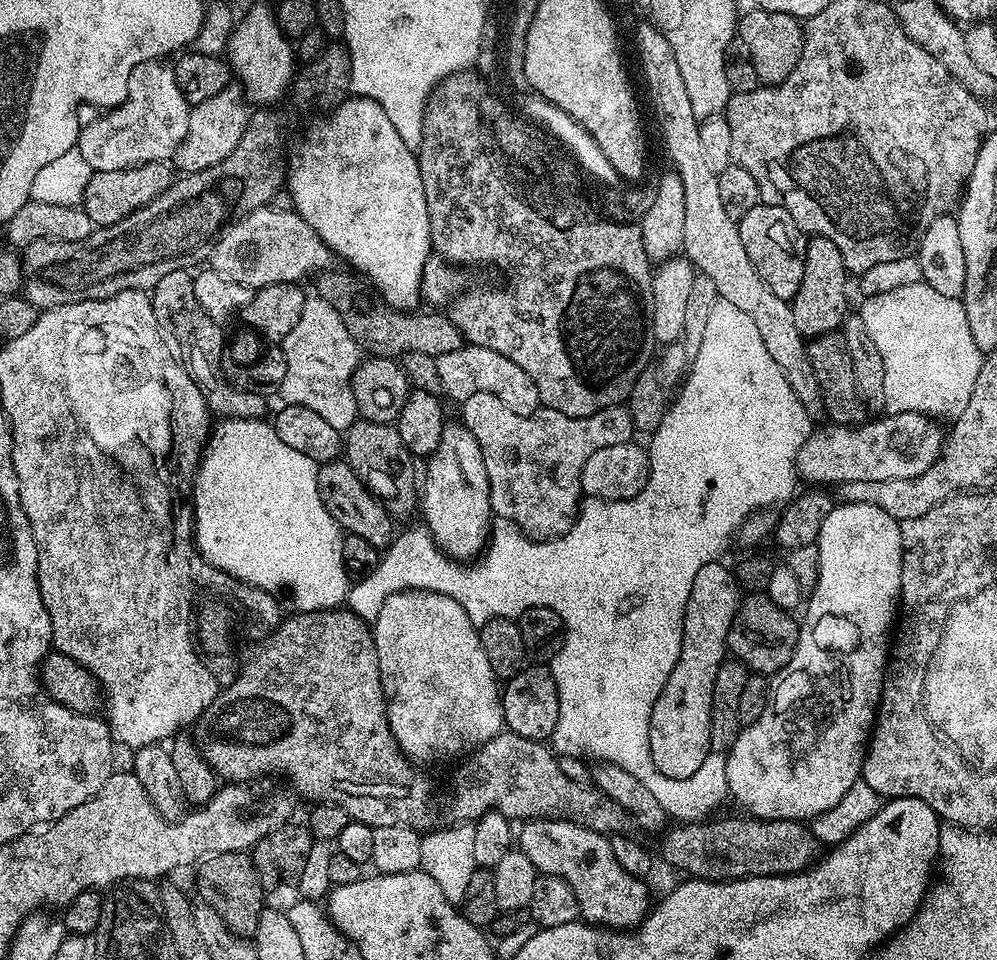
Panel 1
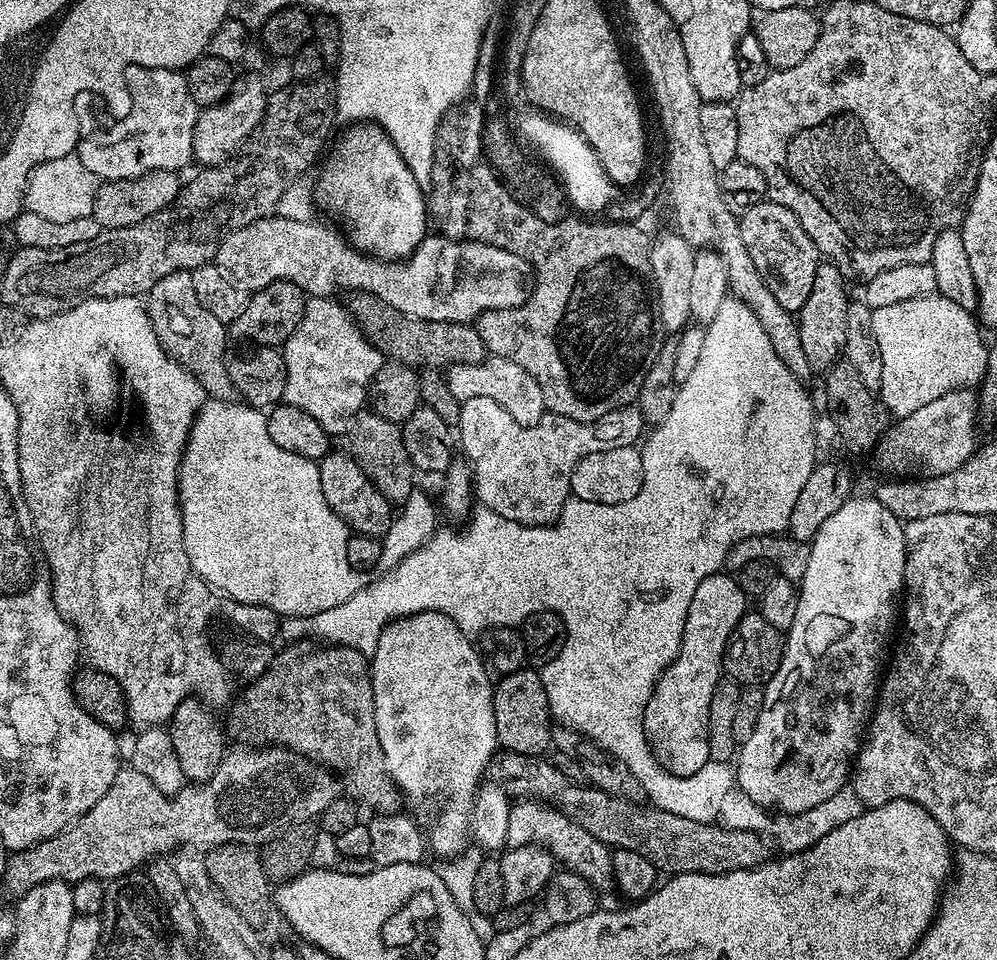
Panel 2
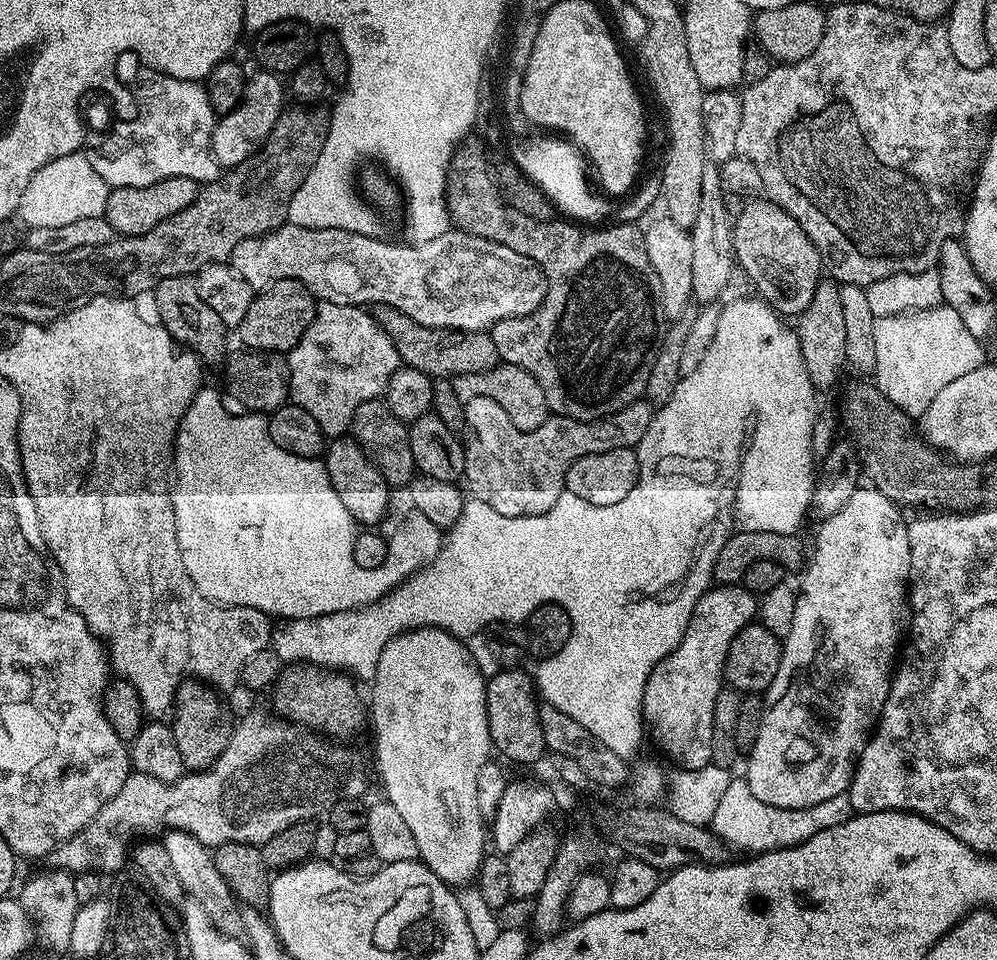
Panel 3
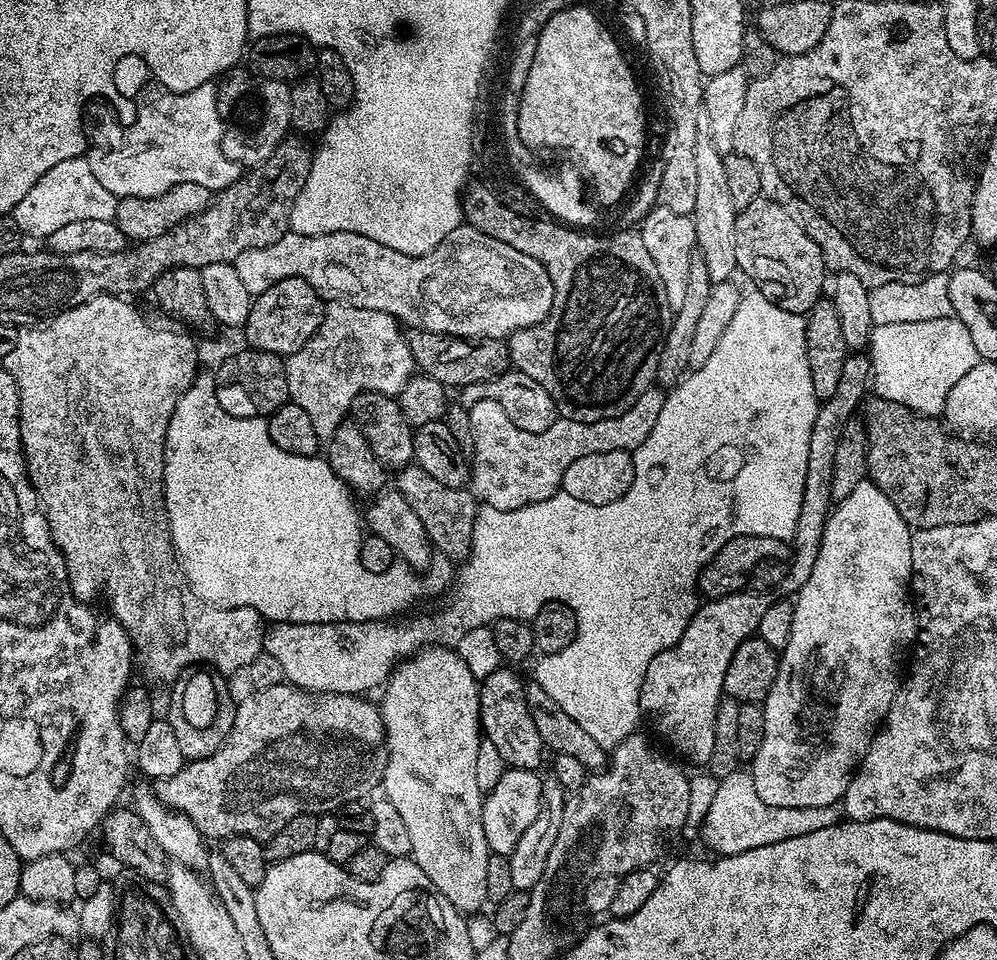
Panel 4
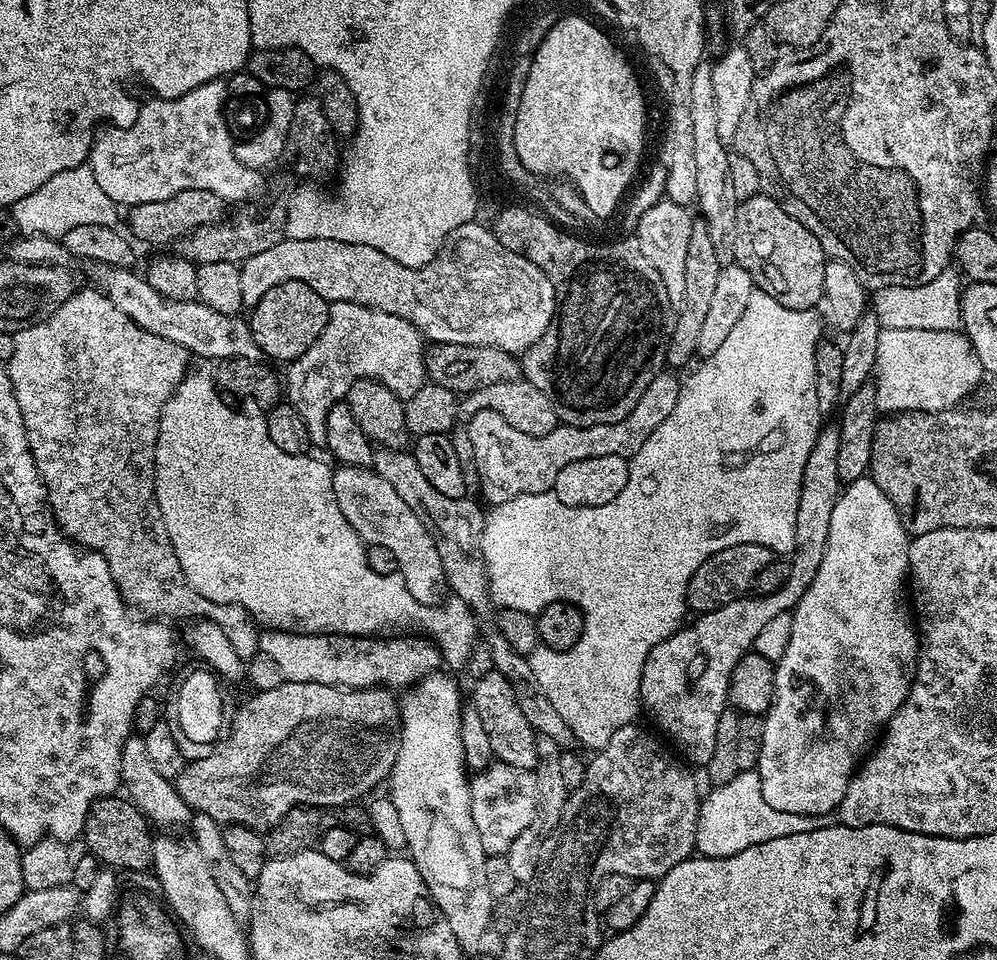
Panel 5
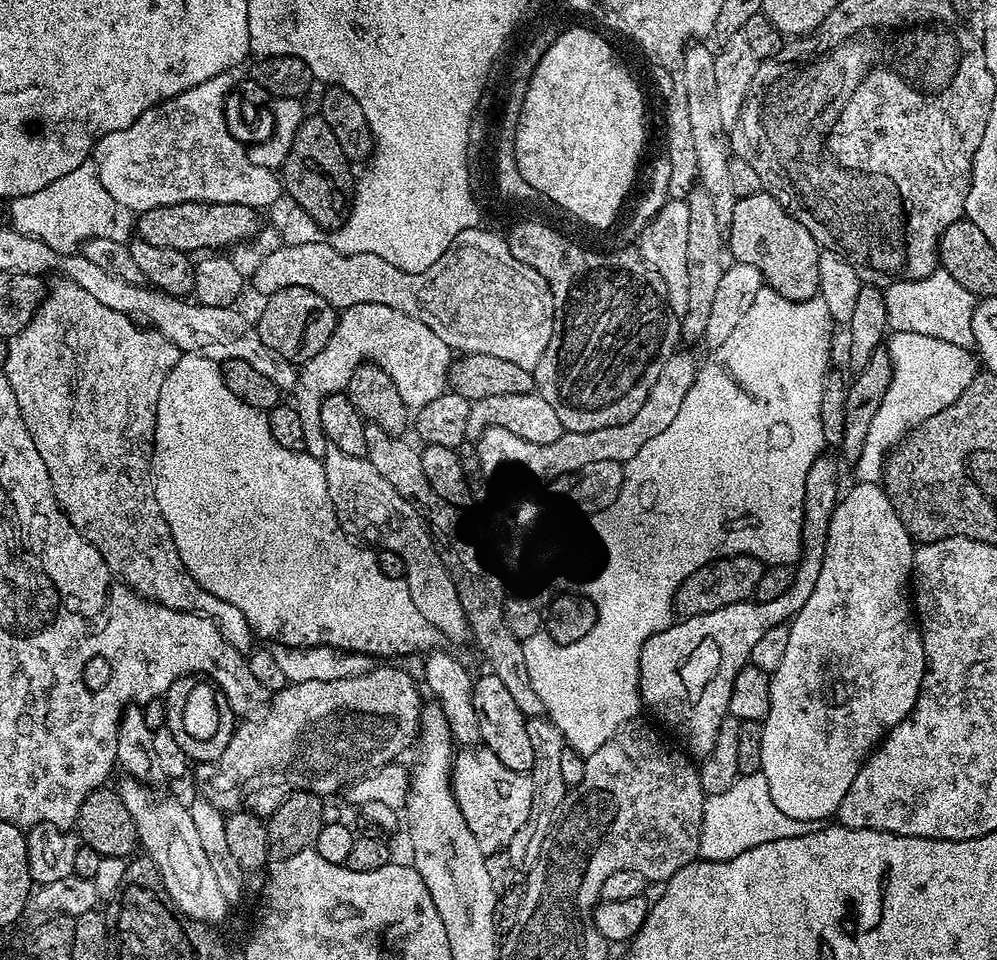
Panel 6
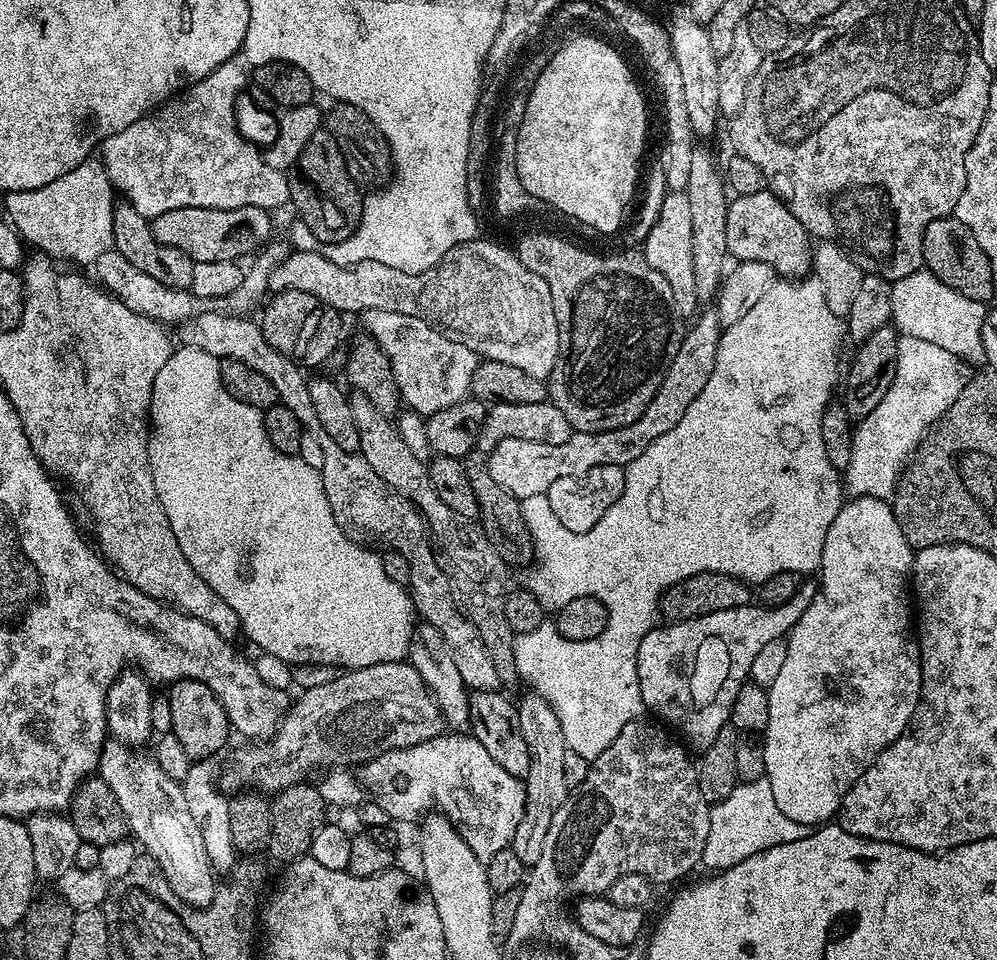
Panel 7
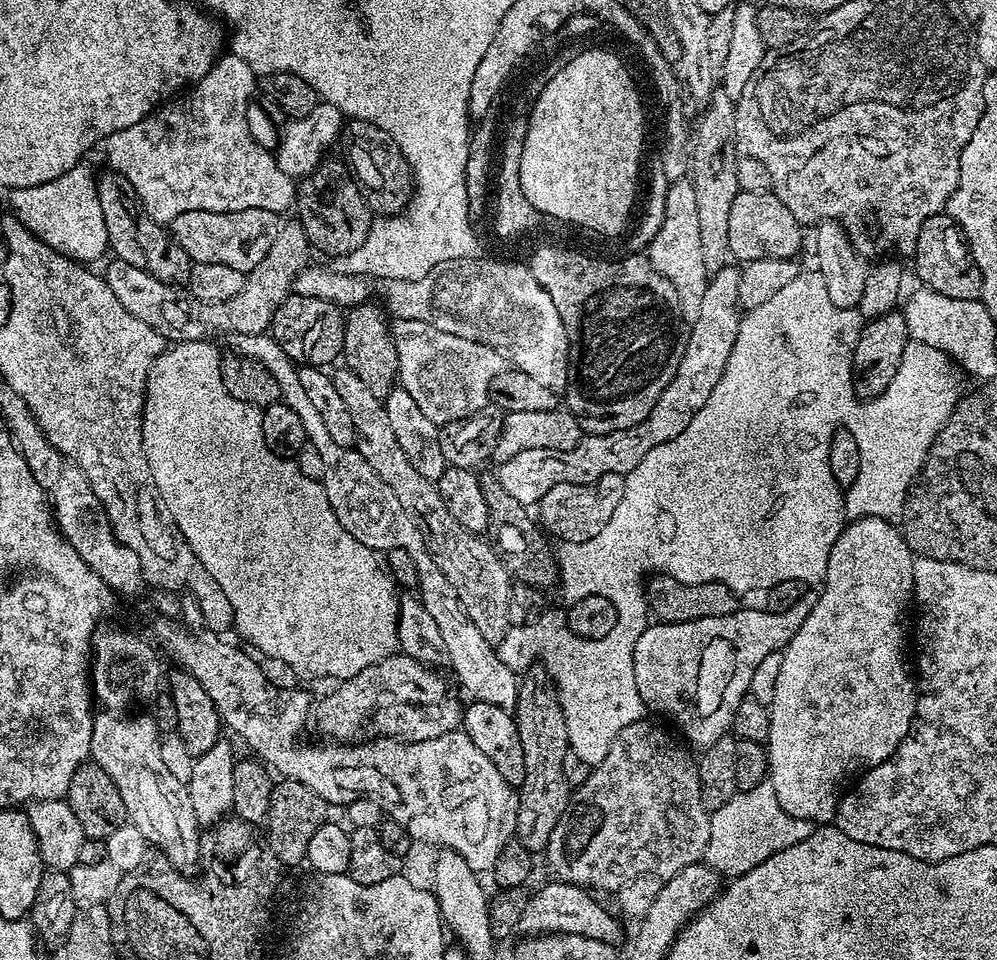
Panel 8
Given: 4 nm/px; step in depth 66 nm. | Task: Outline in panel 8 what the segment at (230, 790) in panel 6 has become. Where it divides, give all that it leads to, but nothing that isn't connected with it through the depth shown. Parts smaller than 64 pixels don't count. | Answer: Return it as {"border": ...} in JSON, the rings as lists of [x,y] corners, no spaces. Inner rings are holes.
{"border":[[[403,654],[382,658],[374,666],[366,666],[362,674],[339,681],[336,692],[315,701],[314,728],[316,724],[325,741],[337,744],[362,744],[381,738],[414,742],[442,738],[442,734],[461,727],[462,703],[436,672],[435,667]]]}

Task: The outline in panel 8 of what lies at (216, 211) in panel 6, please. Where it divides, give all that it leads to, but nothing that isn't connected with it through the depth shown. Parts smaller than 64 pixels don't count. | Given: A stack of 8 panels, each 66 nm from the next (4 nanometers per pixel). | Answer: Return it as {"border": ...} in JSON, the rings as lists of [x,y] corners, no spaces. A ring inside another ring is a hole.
{"border":[[[186,210],[186,214],[178,214],[178,218],[172,220],[170,231],[174,242],[186,250],[193,264],[222,262],[222,266],[247,274],[270,254],[270,246],[274,246],[274,238],[278,238],[281,223],[281,217],[270,210]]]}

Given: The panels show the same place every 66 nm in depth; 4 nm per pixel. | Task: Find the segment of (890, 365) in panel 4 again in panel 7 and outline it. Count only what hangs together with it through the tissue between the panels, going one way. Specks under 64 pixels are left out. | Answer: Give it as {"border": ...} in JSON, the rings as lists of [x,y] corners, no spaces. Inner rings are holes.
{"border":[[[901,335],[894,382],[886,390],[886,398],[863,416],[855,429],[850,466],[846,469],[847,495],[888,500],[920,443],[946,410],[954,406],[954,398],[962,394],[969,379],[969,365],[954,354],[931,342]]]}

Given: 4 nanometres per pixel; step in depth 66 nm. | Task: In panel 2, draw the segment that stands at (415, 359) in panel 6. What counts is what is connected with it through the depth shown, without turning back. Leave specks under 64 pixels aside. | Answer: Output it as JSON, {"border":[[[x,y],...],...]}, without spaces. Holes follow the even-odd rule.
{"border":[[[308,296],[304,301],[302,322],[298,322],[298,330],[290,334],[290,338],[282,346],[286,362],[286,390],[283,403],[298,406],[298,410],[306,410],[310,418],[316,419],[318,426],[328,432],[329,437],[343,437],[351,429],[352,419],[365,407],[370,396],[372,379],[386,363],[383,352],[373,346],[364,337],[364,331],[356,324],[355,318],[348,312],[339,299],[327,296]]]}

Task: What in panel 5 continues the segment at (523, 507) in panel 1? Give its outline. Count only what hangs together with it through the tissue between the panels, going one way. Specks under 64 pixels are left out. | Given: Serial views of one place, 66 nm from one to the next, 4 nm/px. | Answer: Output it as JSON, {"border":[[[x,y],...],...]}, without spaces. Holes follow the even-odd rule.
{"border":[[[668,370],[660,371],[654,382],[646,386],[646,394],[638,398],[638,406],[634,406],[634,410],[630,410],[622,422],[594,426],[574,426],[560,422],[554,430],[550,430],[550,434],[541,436],[514,430],[514,426],[510,426],[510,422],[506,422],[506,418],[494,410],[478,410],[478,414],[467,417],[466,427],[474,442],[482,496],[488,499],[489,505],[493,505],[510,502],[510,498],[518,498],[520,494],[550,492],[556,487],[562,466],[570,466],[570,462],[606,454],[631,458],[642,442],[646,442],[646,438],[650,438],[650,434],[654,434],[654,430],[658,430],[658,426],[662,426],[670,414],[674,414],[682,383],[681,377],[676,376],[679,375]]]}

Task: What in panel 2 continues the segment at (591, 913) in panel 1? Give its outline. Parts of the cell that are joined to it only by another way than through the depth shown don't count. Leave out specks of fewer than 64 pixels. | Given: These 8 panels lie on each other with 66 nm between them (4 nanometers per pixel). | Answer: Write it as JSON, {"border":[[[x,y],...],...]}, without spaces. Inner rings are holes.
{"border":[[[523,798],[517,799],[512,804],[509,814],[509,826],[506,830],[508,848],[537,844],[539,848],[544,848],[551,854],[557,865],[586,878],[586,882],[590,882],[593,888],[603,890],[603,888],[613,887],[612,852],[607,844],[598,842],[594,834],[586,834],[586,830],[582,830],[578,822],[566,818],[566,814],[562,814],[551,804]]]}

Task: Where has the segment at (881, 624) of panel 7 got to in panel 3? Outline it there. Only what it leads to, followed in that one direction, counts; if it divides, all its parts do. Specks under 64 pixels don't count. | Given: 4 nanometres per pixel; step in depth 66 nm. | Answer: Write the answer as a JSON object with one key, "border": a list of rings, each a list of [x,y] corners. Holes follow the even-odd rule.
{"border":[[[861,486],[855,494],[838,510],[838,514],[828,516],[819,525],[816,532],[816,549],[811,549],[810,559],[803,569],[804,581],[798,584],[796,605],[794,606],[794,626],[790,626],[790,634],[783,637],[784,653],[778,666],[778,674],[766,693],[766,707],[762,726],[758,730],[758,738],[752,751],[747,753],[748,773],[746,779],[754,798],[759,798],[770,806],[783,808],[805,808],[818,806],[818,802],[826,802],[826,798],[845,795],[852,784],[852,776],[856,772],[856,761],[860,759],[862,750],[868,744],[880,711],[884,708],[886,698],[890,694],[890,686],[894,669],[898,664],[898,649],[901,647],[900,635],[905,635],[906,625],[910,620],[910,605],[908,603],[908,575],[910,574],[910,538],[908,537],[909,521],[904,520],[905,513],[886,494],[882,494],[871,486]]]}

